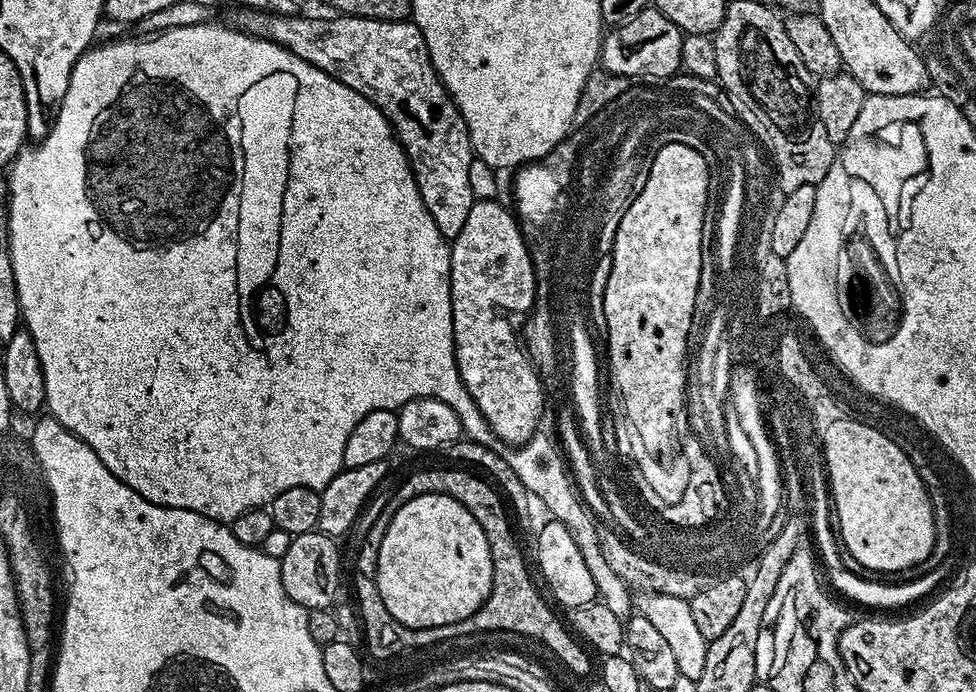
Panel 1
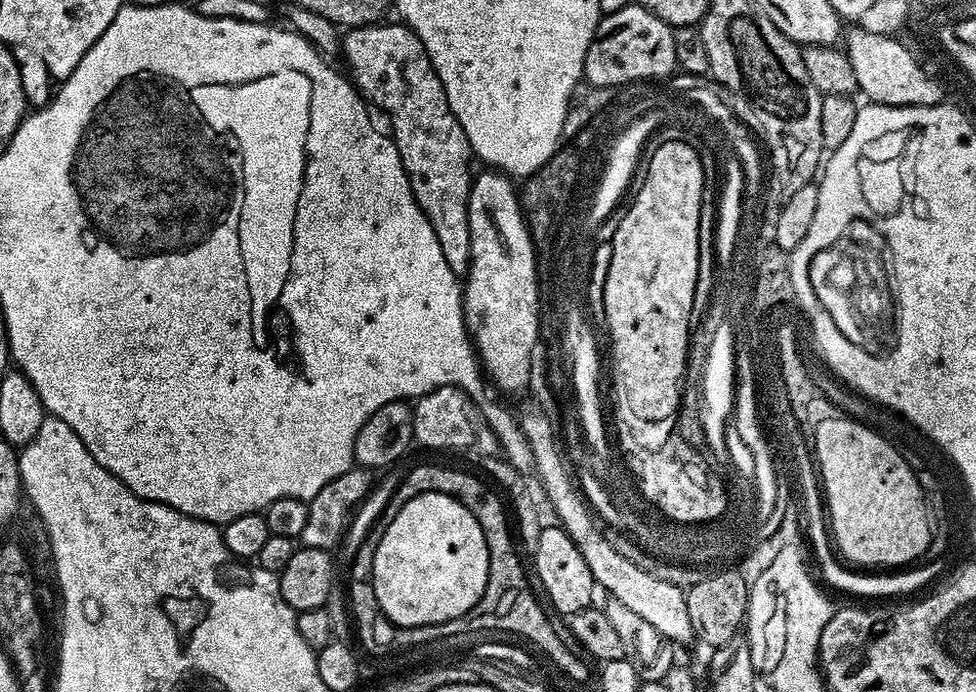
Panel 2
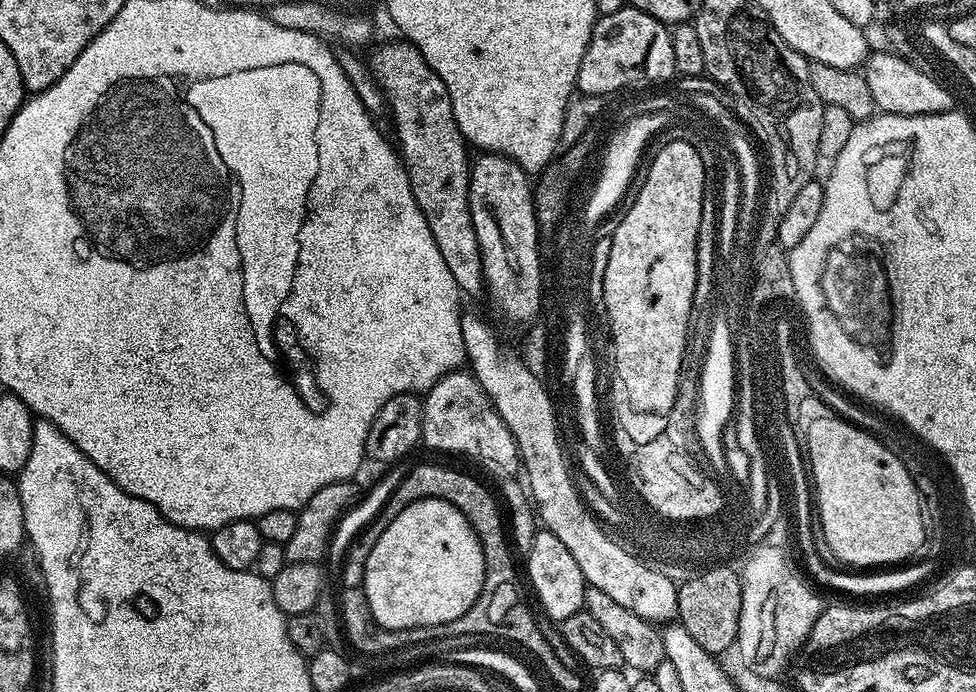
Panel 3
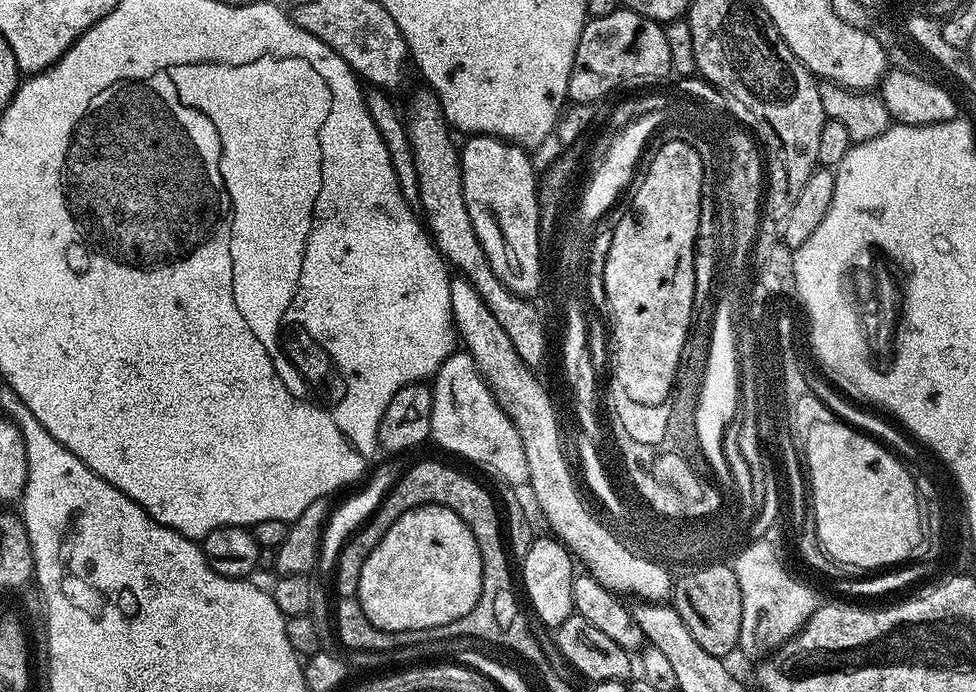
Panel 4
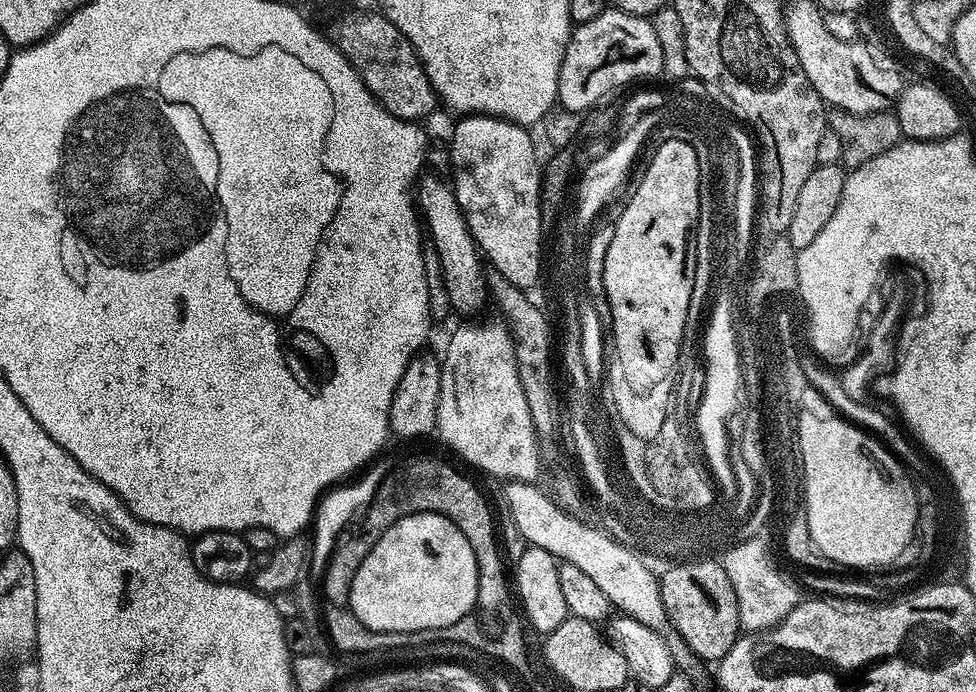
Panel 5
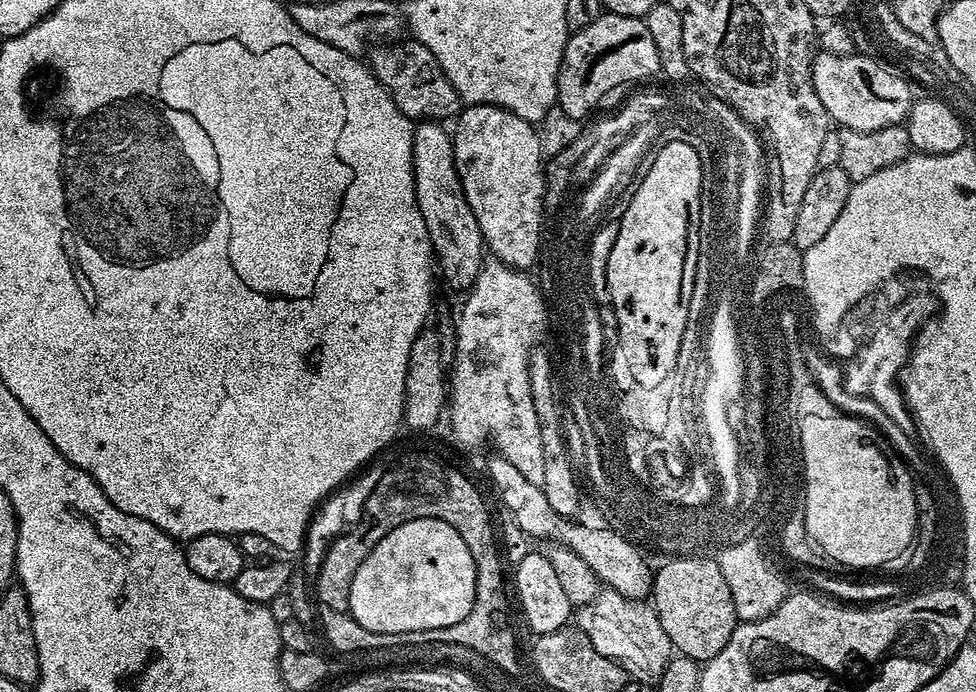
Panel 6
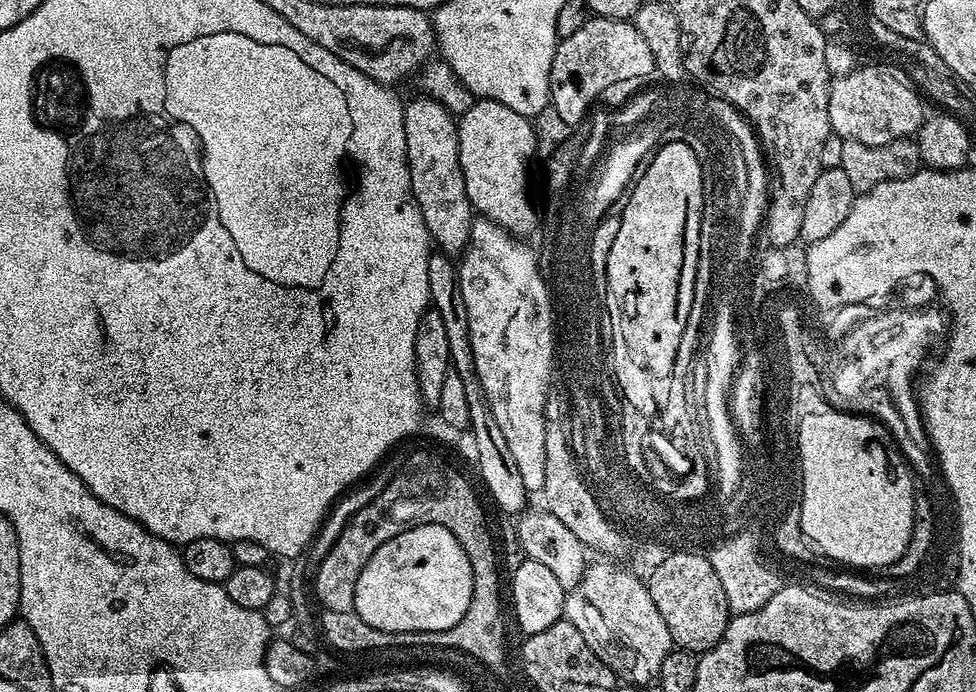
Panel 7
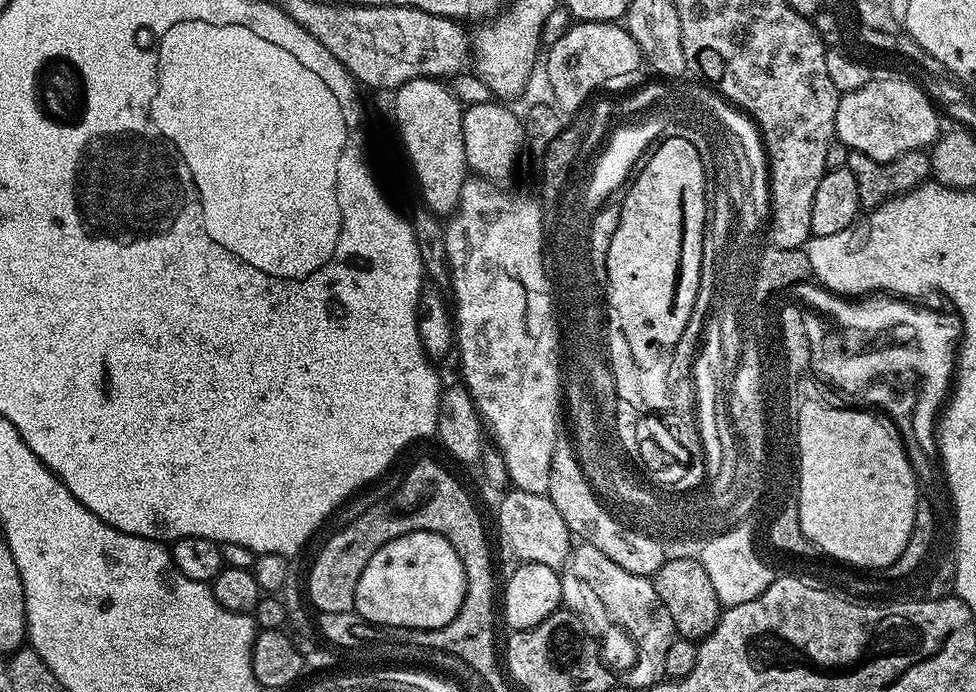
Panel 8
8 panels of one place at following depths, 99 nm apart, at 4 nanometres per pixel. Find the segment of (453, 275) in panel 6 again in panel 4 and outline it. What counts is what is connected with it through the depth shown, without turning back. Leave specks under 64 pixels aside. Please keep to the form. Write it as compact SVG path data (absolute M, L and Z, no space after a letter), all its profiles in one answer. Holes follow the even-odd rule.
M453 279L450 286L450 306L452 307L452 323L455 331L458 333L459 339L460 336L464 339L463 347L474 358L478 370L487 380L489 388L496 396L496 401L500 404L501 410L512 419L518 434L522 438L522 446L526 450L528 484L530 489L532 488L533 494L536 495L536 504L540 507L541 514L548 519L549 526L557 532L553 533L559 537L566 548L578 556L579 554L582 556L589 567L587 569L596 577L598 582L602 582L618 592L628 590L640 594L641 599L650 602L667 601L671 597L674 587L671 571L658 561L647 560L630 554L622 546L620 538L613 529L599 516L600 521L584 505L584 500L580 497L575 482L572 481L572 472L568 469L568 460L564 457L564 444L560 441L562 427L557 416L557 405L554 403L553 397L551 395L548 397L547 390L540 385L533 369L522 362L522 358L518 358L518 350L514 350L514 345L510 343L510 338L506 335L506 330L502 330L502 326L495 320L494 314L490 314L490 306L486 306L486 302L482 302L482 294L478 294L478 290L468 279Z

